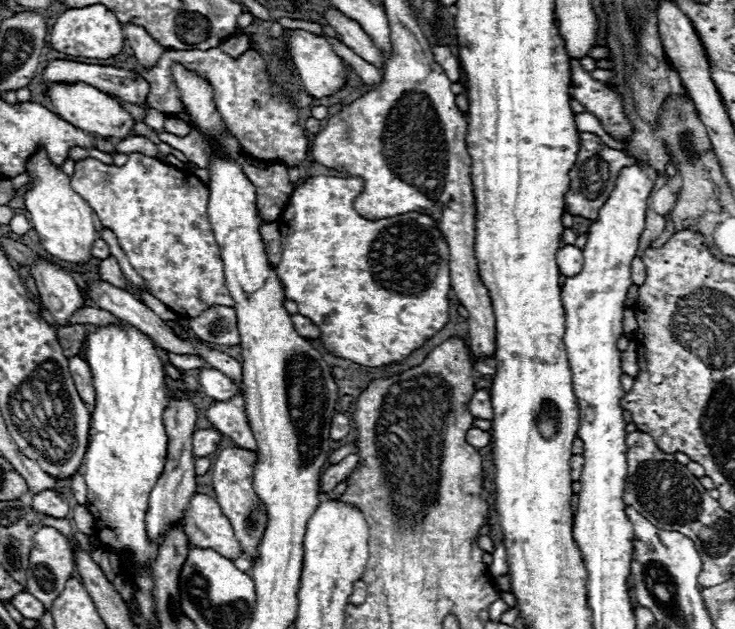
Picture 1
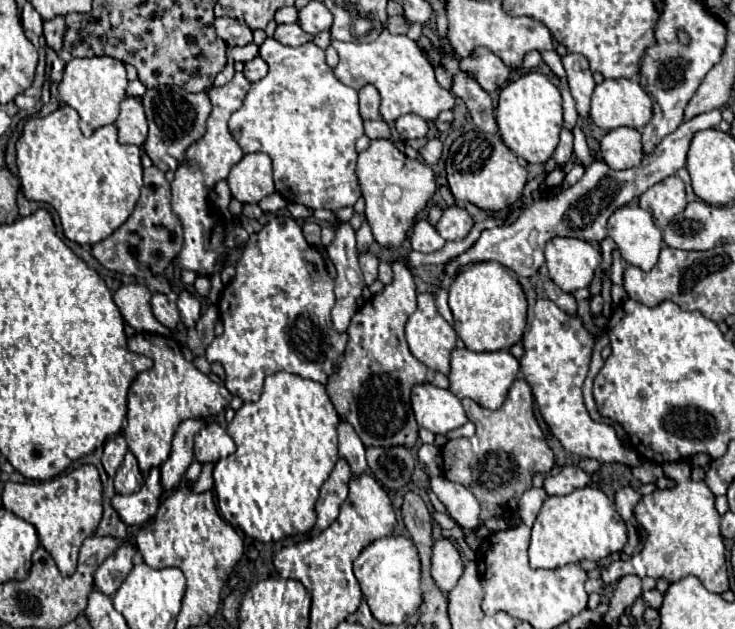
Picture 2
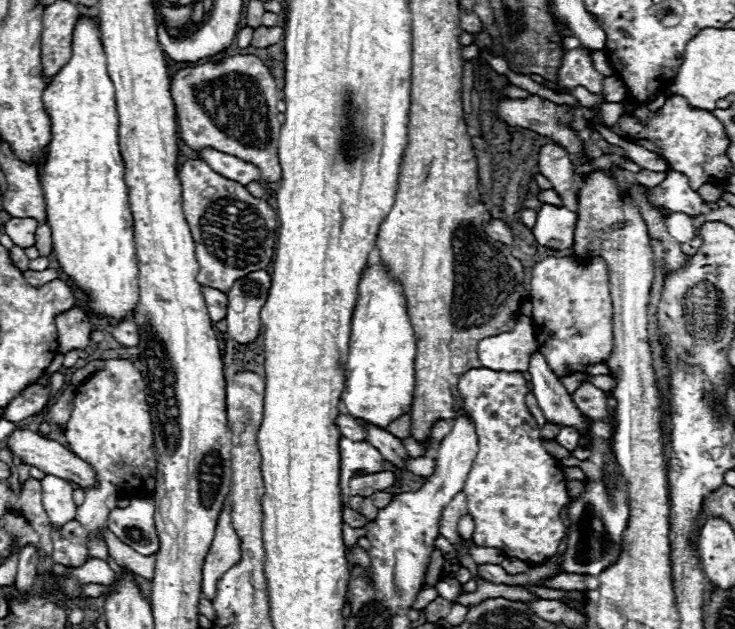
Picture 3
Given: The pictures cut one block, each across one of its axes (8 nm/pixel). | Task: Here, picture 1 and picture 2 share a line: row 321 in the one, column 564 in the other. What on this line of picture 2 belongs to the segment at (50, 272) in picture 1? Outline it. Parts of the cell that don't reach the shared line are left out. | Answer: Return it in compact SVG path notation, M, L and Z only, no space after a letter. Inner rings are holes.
M566 54L562 56L564 70L568 74L568 86L576 100L576 108L580 116L588 116L590 110L590 96L596 86L592 72L588 68L588 60L580 54Z

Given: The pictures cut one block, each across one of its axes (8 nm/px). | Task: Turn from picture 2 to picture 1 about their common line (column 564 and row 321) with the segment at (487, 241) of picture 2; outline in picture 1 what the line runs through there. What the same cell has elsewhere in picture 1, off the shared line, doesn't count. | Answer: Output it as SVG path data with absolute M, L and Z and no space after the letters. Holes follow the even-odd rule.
M212 306L204 310L200 316L190 318L190 328L208 344L234 346L240 342L236 330L236 310L230 306Z

